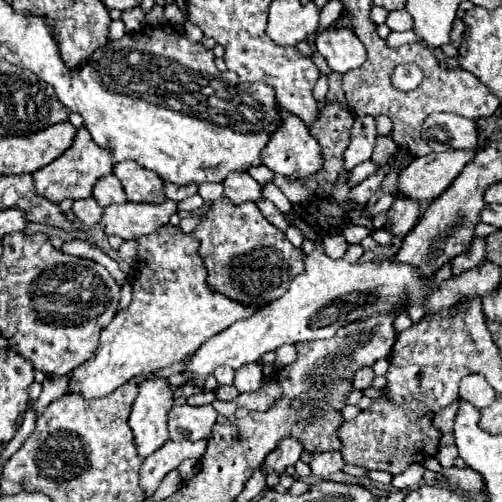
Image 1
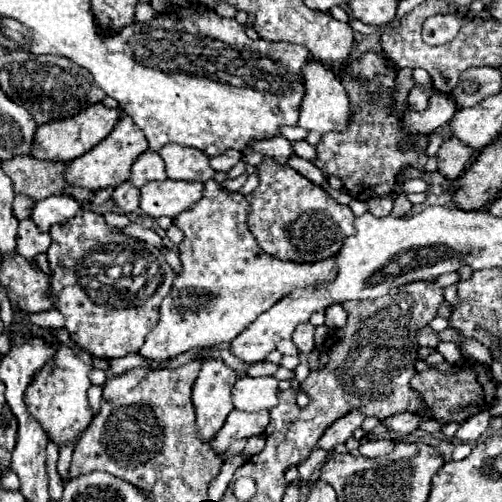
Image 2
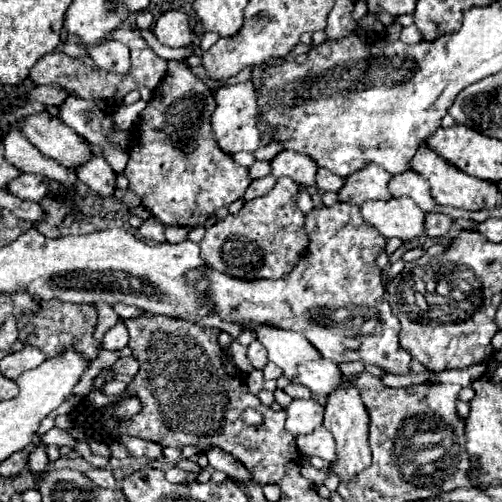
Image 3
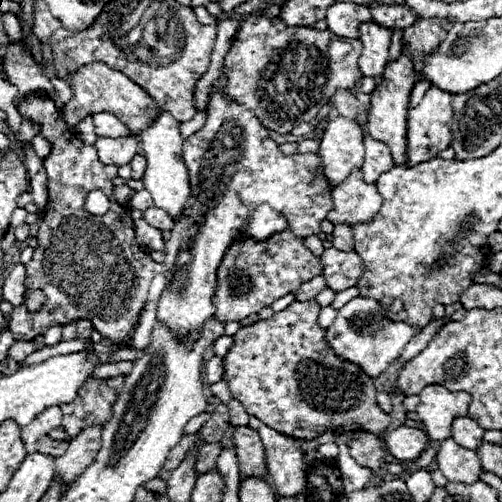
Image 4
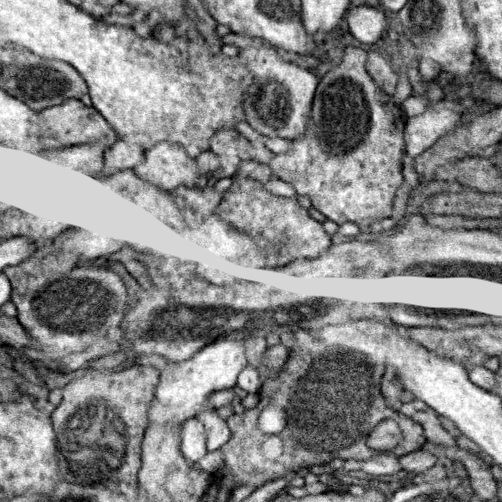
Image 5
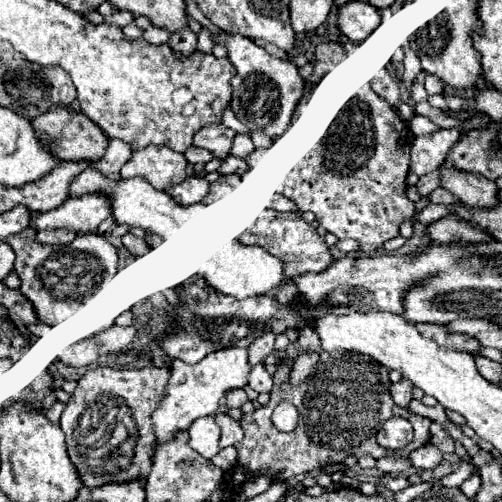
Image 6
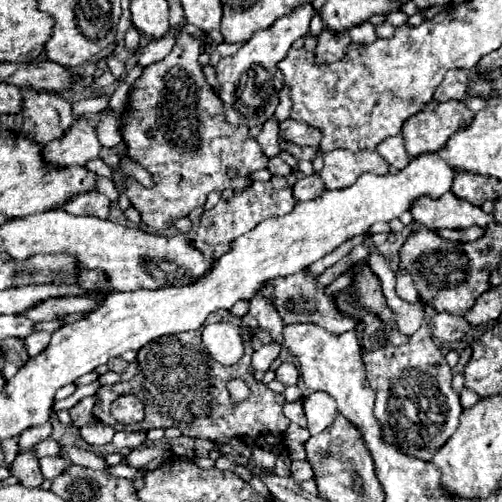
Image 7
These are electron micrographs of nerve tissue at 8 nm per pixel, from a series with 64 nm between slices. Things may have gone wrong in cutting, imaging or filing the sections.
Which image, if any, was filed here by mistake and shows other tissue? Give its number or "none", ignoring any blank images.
none

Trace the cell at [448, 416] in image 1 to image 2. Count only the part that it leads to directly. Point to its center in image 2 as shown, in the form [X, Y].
[497, 369]

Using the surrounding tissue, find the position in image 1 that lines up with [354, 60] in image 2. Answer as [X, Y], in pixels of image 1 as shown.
[320, 99]

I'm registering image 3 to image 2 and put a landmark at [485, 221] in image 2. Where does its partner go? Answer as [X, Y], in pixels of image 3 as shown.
[72, 249]

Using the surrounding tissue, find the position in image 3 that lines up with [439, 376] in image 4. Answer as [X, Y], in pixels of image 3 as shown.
[245, 29]

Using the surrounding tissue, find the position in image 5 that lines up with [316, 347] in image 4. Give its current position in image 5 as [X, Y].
[315, 143]

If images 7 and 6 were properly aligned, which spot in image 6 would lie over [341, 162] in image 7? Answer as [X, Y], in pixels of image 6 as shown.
[168, 162]

